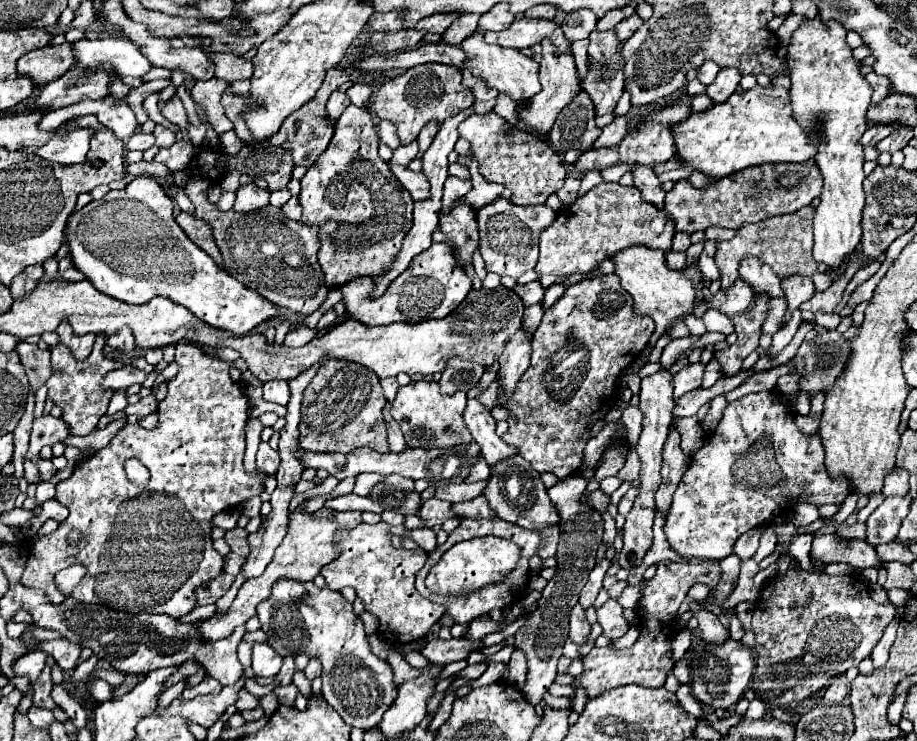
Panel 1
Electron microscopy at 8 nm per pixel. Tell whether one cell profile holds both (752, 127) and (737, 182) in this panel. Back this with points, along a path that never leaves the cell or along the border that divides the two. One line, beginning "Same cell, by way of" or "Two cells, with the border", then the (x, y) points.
Two cells, with the border (711, 181), (756, 165), (805, 163), (814, 158)

